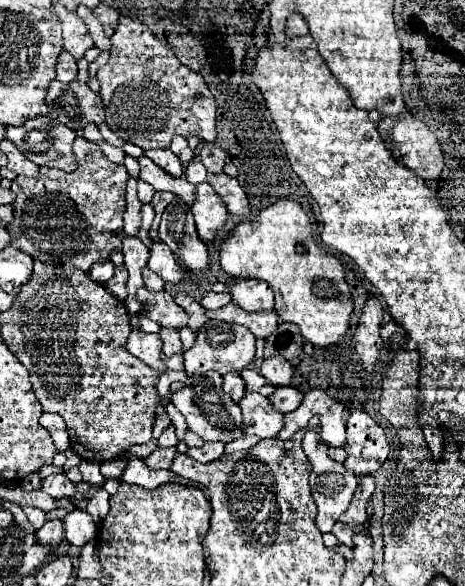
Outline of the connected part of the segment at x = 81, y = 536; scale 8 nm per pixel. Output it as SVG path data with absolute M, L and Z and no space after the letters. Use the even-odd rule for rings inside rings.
M78 508L64 516L64 528L66 528L66 540L78 548L82 548L86 542L90 542L98 530L92 516Z

